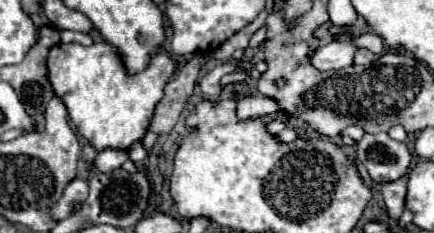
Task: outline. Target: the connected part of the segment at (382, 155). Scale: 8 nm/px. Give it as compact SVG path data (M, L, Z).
M388 133L364 135L356 143L356 151L360 163L366 167L372 181L376 183L400 179L408 173L414 159L412 151L404 143L390 139Z

